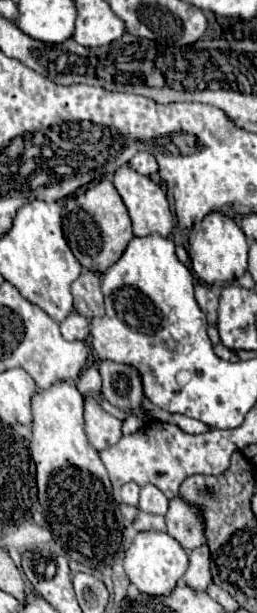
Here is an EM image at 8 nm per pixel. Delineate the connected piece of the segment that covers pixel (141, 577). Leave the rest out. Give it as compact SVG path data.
M140 532L126 550L124 570L130 582L148 596L168 596L176 588L178 580L184 576L188 568L186 550L164 532Z

